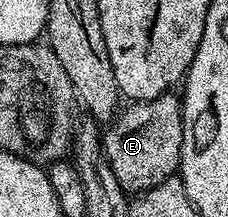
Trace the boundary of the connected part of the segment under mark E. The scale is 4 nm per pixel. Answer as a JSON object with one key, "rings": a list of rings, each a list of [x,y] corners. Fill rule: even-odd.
{"rings":[[[169,91],[158,99],[129,104],[129,109],[125,108],[105,128],[109,128],[105,133],[103,130],[104,154],[110,163],[110,171],[114,171],[114,179],[118,179],[129,195],[139,195],[177,176],[182,155],[184,115],[181,98],[174,94]]]}

